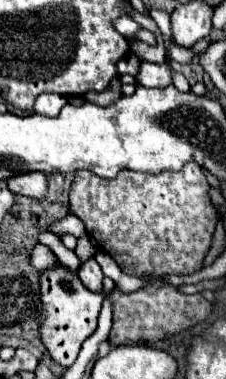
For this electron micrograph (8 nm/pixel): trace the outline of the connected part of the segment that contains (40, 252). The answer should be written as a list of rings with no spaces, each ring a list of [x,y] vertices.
[[[38,244],[34,250],[32,250],[32,254],[30,254],[30,264],[36,268],[36,270],[48,270],[48,268],[52,268],[52,266],[56,266],[58,264],[58,258],[54,256],[54,252],[48,248],[48,246],[44,246],[44,244]]]

